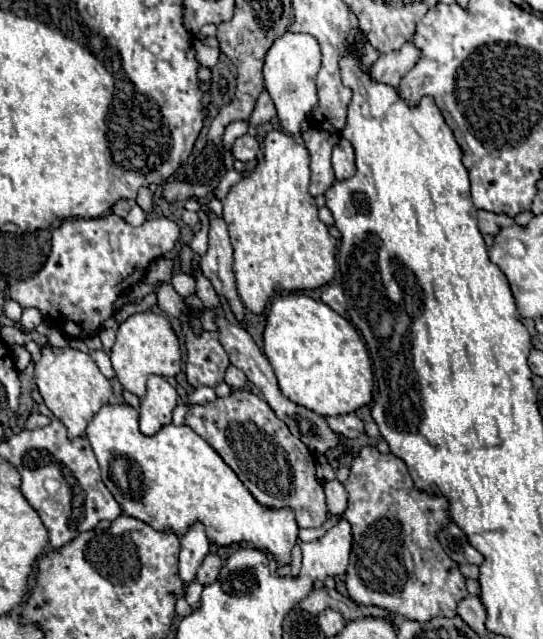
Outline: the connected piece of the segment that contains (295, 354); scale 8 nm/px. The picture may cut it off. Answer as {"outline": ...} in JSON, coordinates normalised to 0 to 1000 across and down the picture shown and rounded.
{"outline":[[[556,460],[508,463],[501,469],[486,516],[486,554],[494,557],[505,576],[519,617],[534,629],[552,632],[589,651],[648,648],[685,626],[689,585],[674,538],[659,526],[652,510],[641,501],[634,501],[626,491],[619,491],[611,482],[604,482],[597,473],[582,473]]]}

